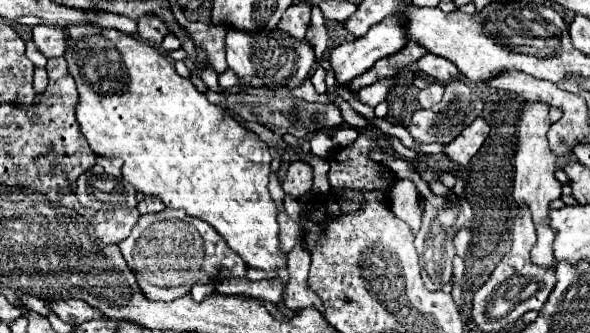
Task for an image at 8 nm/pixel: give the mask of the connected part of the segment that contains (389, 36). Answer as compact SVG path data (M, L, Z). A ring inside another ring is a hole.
M385 18L381 24L375 24L363 38L335 46L327 60L333 68L335 80L339 84L347 84L355 76L367 72L379 58L395 54L405 44L407 36L401 32L401 24L397 24L397 20Z

